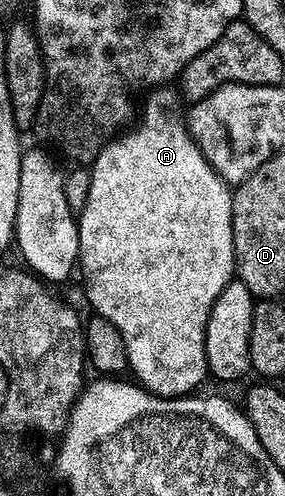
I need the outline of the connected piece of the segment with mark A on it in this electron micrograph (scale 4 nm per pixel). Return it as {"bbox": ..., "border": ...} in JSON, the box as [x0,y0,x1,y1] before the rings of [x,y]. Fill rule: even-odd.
{"bbox":[77,103,235,397],"border":[[[147,103],[143,107],[143,120],[139,123],[139,128],[136,131],[128,130],[126,133],[120,134],[118,137],[111,140],[110,143],[104,143],[99,148],[99,156],[96,157],[89,167],[89,174],[91,176],[91,186],[89,187],[89,197],[85,201],[85,209],[77,217],[79,225],[79,262],[78,266],[83,267],[83,283],[87,286],[87,299],[91,302],[91,307],[96,316],[104,318],[105,321],[112,322],[117,327],[117,331],[121,333],[124,338],[125,349],[127,350],[127,366],[130,373],[135,375],[134,378],[138,380],[142,386],[146,387],[148,391],[152,391],[154,395],[162,395],[164,397],[186,397],[196,390],[195,387],[204,382],[208,378],[209,372],[207,370],[207,358],[205,357],[205,329],[209,321],[209,313],[213,309],[213,305],[217,301],[217,297],[221,297],[221,289],[225,289],[227,283],[232,282],[235,275],[235,250],[233,249],[233,221],[231,220],[231,196],[233,194],[232,188],[223,182],[223,178],[214,171],[209,165],[209,161],[201,153],[199,146],[195,144],[195,140],[191,138],[191,133],[187,129],[184,116],[179,116],[179,111],[175,107],[170,107],[167,103]]]}

